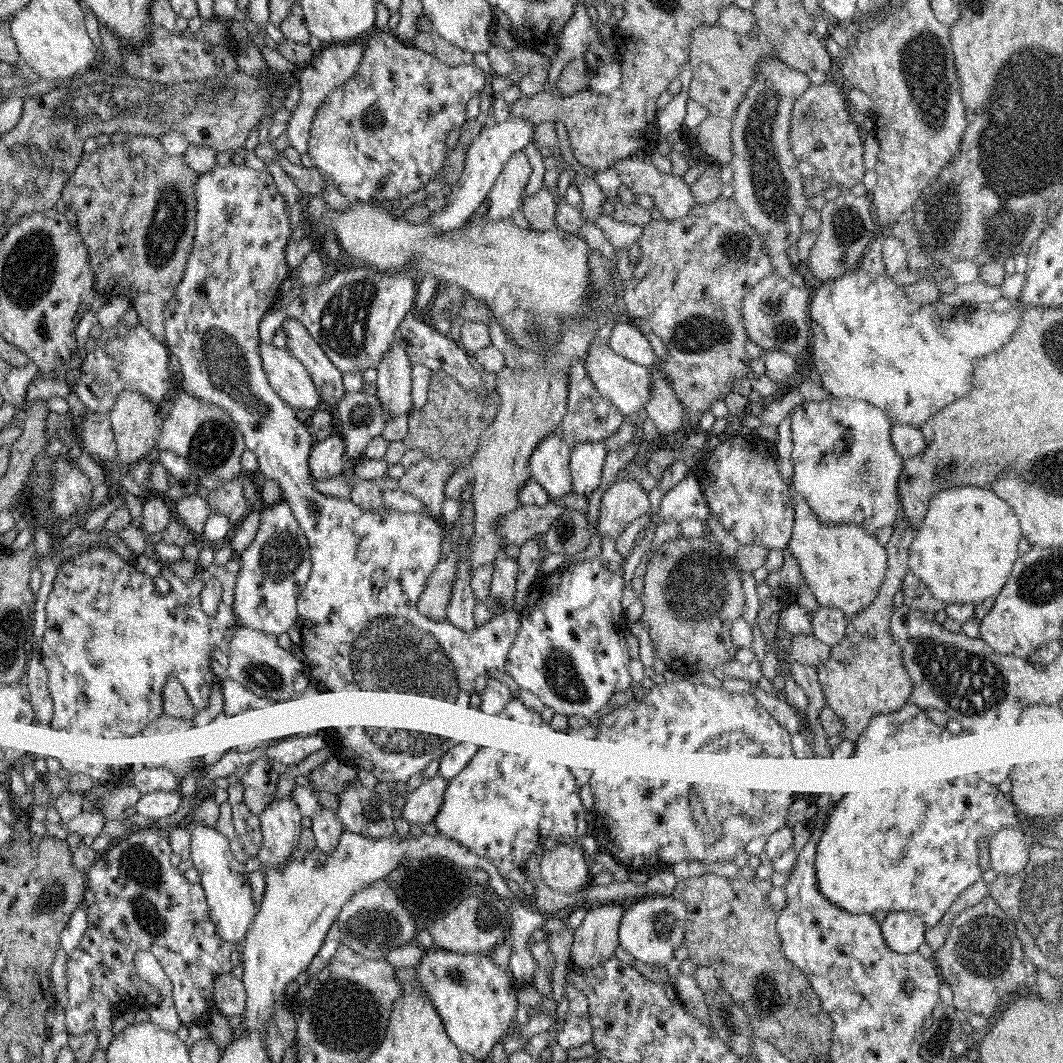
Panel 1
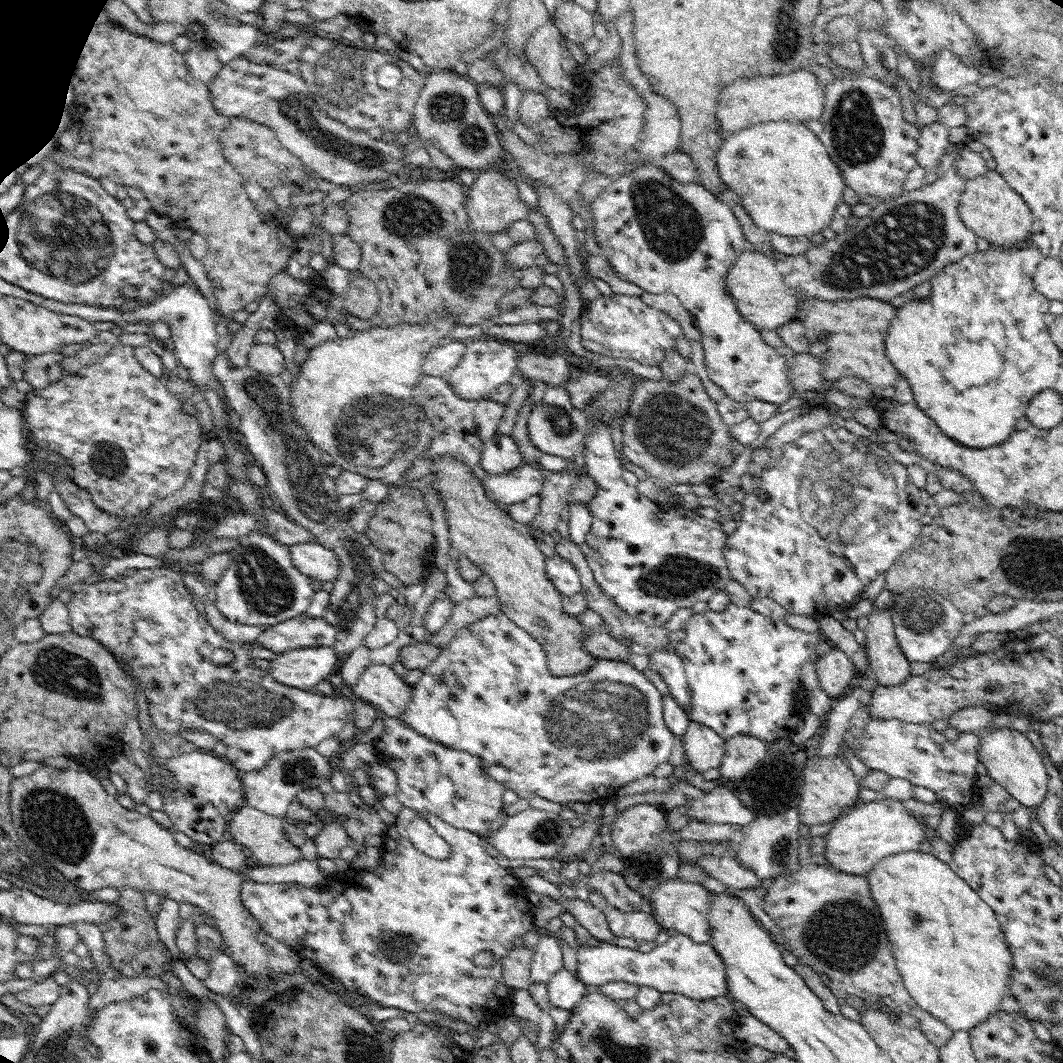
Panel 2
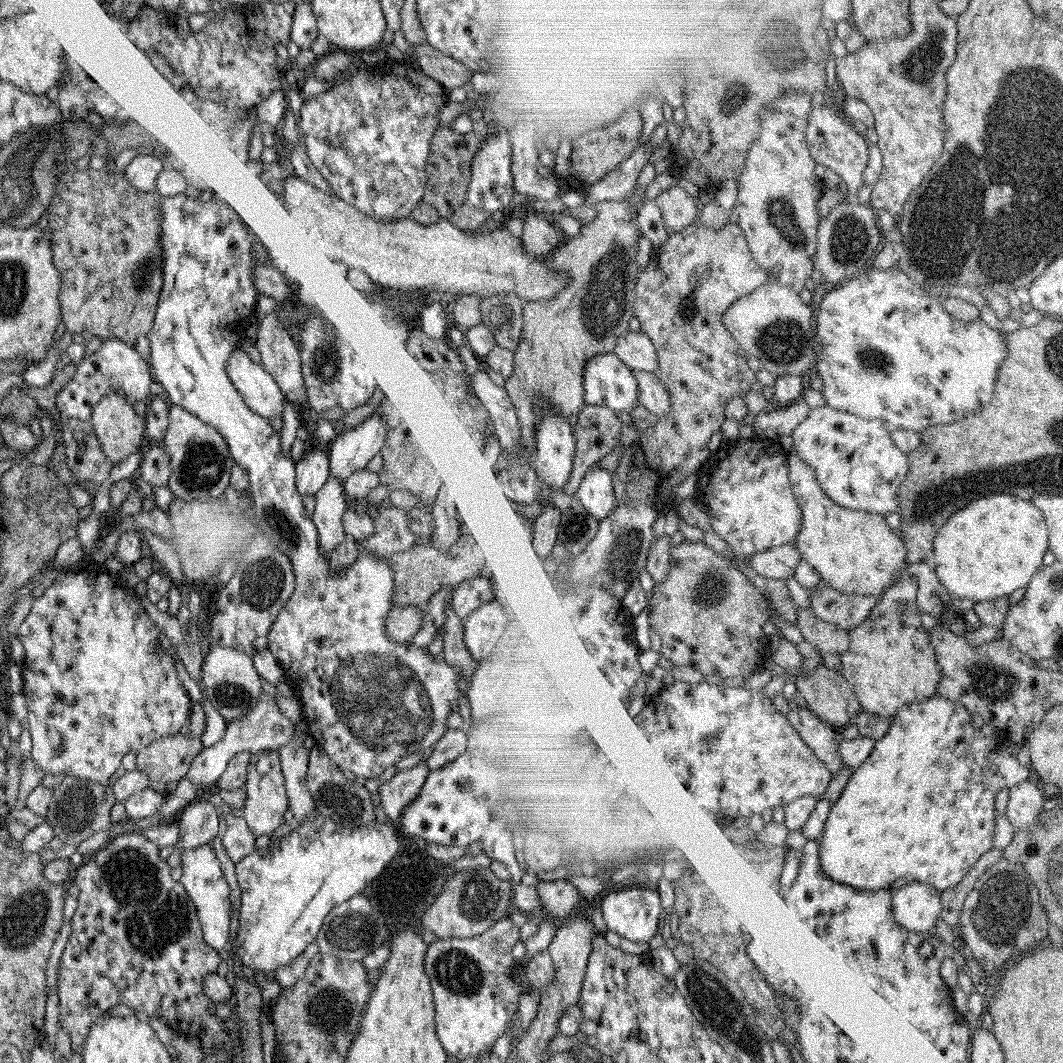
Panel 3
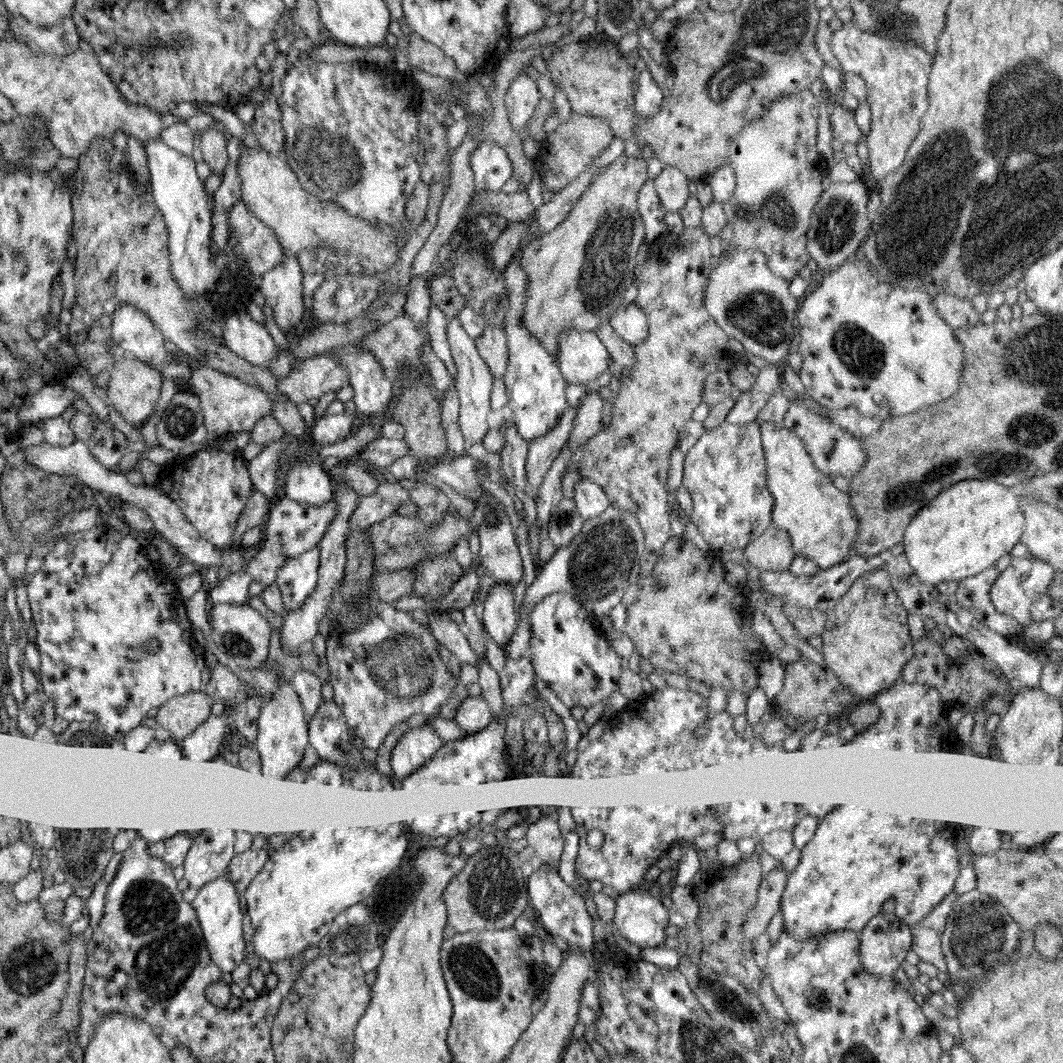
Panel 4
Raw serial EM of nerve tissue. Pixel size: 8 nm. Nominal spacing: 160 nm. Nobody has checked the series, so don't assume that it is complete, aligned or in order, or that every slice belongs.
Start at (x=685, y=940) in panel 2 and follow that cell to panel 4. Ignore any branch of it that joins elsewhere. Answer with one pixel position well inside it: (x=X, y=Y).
(x=221, y=914)

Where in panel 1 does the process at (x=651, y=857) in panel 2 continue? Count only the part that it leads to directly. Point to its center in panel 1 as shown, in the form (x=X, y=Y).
(x=332, y=776)

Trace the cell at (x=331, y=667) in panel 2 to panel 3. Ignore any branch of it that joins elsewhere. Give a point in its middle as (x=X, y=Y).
(x=259, y=389)

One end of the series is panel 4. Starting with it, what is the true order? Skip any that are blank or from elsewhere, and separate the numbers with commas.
4, 3, 1, 2

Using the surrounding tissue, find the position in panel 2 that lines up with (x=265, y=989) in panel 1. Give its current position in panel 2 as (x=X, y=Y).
(x=775, y=993)

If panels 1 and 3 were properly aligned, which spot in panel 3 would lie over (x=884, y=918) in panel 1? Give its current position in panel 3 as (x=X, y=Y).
(x=906, y=886)

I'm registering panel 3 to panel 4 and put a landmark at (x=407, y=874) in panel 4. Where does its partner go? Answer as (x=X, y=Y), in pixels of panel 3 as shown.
(x=393, y=877)

